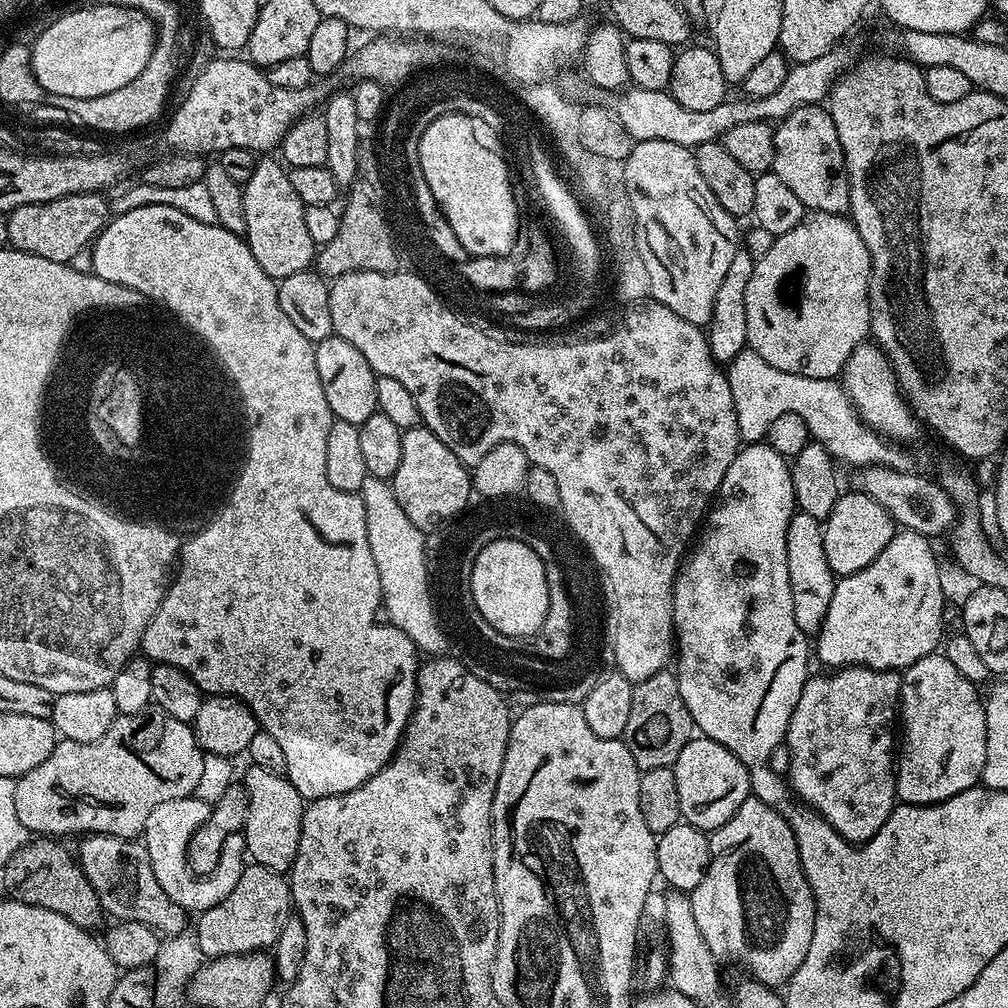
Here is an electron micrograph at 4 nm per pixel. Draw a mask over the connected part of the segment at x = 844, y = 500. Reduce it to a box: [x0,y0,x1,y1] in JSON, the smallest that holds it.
[823,490,898,578]

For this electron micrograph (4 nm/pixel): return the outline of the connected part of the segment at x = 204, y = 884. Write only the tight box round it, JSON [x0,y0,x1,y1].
[142,795,246,914]

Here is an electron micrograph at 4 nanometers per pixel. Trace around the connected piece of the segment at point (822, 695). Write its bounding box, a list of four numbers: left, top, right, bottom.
[786,666,902,846]

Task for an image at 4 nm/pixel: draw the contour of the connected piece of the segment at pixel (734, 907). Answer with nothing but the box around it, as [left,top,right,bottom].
[690,795,816,990]

